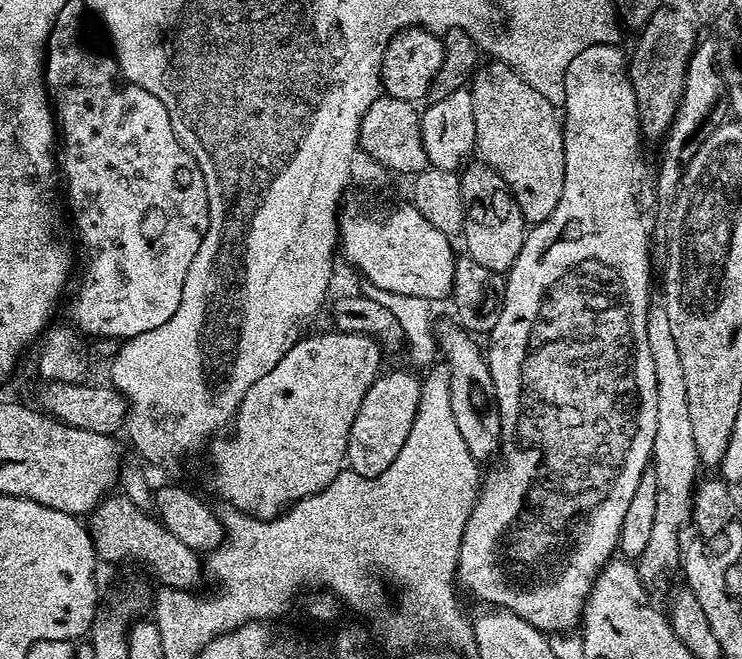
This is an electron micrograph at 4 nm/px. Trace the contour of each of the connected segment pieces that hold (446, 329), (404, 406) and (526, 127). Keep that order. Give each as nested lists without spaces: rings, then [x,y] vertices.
[[[437,323],[435,334],[443,363],[448,365],[450,404],[454,410],[454,420],[458,422],[458,430],[474,459],[477,462],[491,461],[499,453],[501,445],[500,411],[494,378],[488,369],[485,353],[476,349],[476,340],[467,329],[453,324]]]
[[[386,372],[377,377],[359,406],[347,438],[345,459],[351,471],[372,480],[390,468],[409,437],[410,426],[420,405],[421,387],[421,381],[408,372]]]
[[[499,62],[488,64],[475,73],[470,84],[472,101],[474,102],[474,126],[476,127],[475,151],[480,152],[479,159],[489,164],[495,172],[506,181],[518,206],[522,210],[525,221],[529,225],[541,224],[558,206],[558,198],[562,198],[562,182],[564,181],[564,125],[558,115],[558,109],[534,86],[530,86],[508,65]]]

